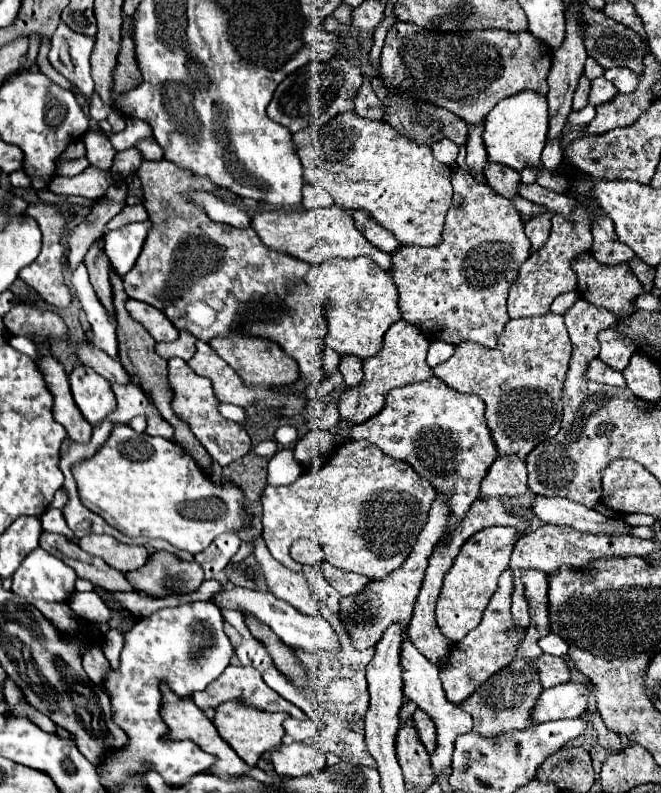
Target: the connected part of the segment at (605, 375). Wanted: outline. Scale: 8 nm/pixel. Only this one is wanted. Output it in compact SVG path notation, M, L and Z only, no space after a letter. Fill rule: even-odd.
M595 358L585 374L589 380L599 382L599 384L609 384L609 386L617 386L617 388L627 388L627 382L623 378L621 372L611 370L607 364L603 364L599 358Z

